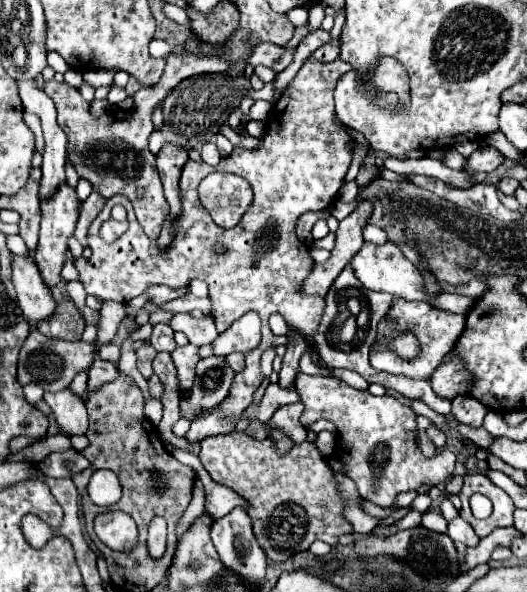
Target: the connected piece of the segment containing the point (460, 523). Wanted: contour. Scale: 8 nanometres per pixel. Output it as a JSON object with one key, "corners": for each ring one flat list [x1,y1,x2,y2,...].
{"corners":[[463,518,451,520,447,534,451,536,451,540,463,542,463,544,469,546,469,548,475,548,475,544,479,544,479,536,473,532,473,528,471,528]]}

